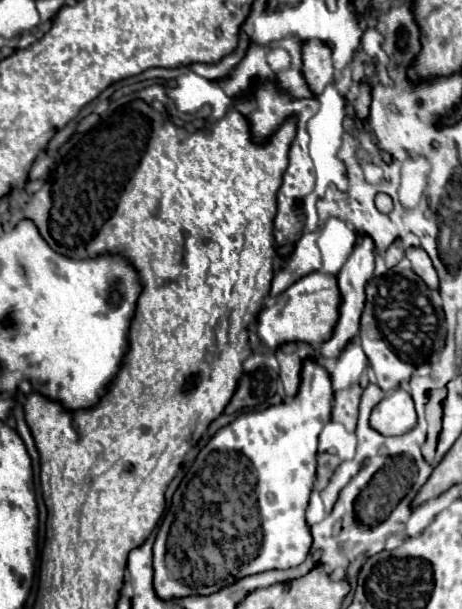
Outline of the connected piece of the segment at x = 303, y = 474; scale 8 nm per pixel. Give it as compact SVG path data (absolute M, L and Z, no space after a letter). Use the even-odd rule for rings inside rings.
M307 359L301 371L299 393L291 401L241 413L229 425L219 429L201 450L237 449L257 471L255 493L265 537L259 555L251 561L251 575L269 569L291 569L307 559L311 531L305 519L305 509L317 475L317 437L323 425L331 419L331 407L331 379L317 361Z

